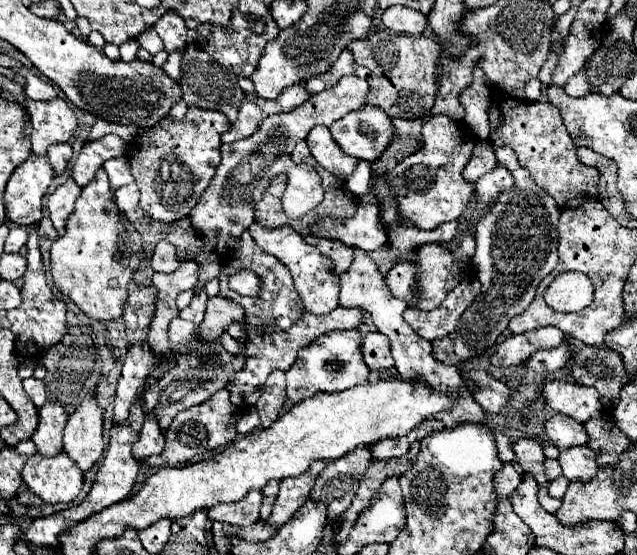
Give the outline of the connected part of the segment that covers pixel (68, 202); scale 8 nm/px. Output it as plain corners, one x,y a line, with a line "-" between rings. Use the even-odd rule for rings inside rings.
70,178
66,180
66,184
58,186
56,192
48,198
48,212
50,212
50,220
58,232
58,236
64,234
64,226
66,220
72,216
74,212
74,202
80,196
82,188

